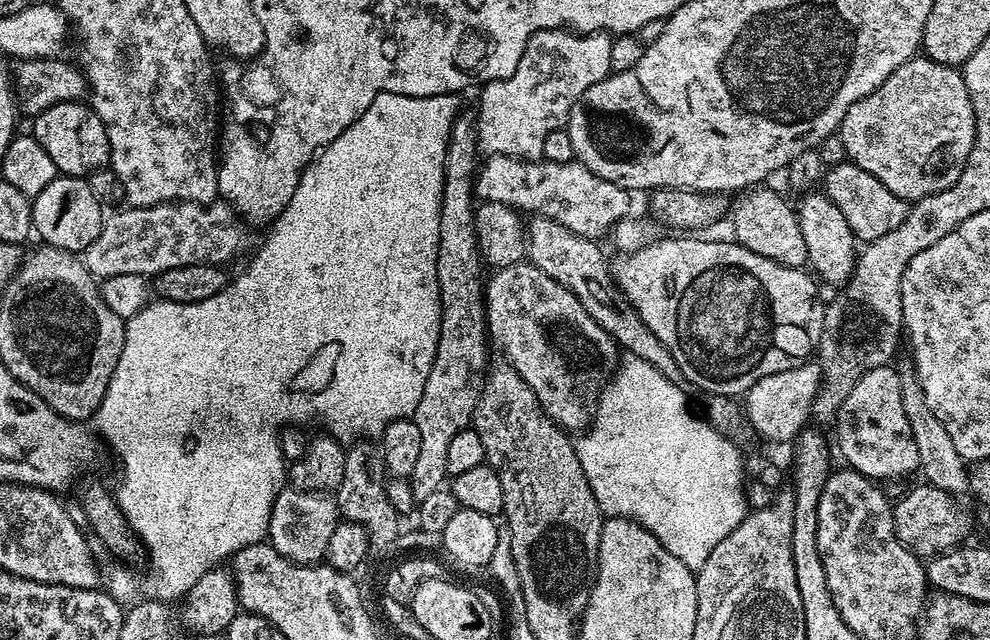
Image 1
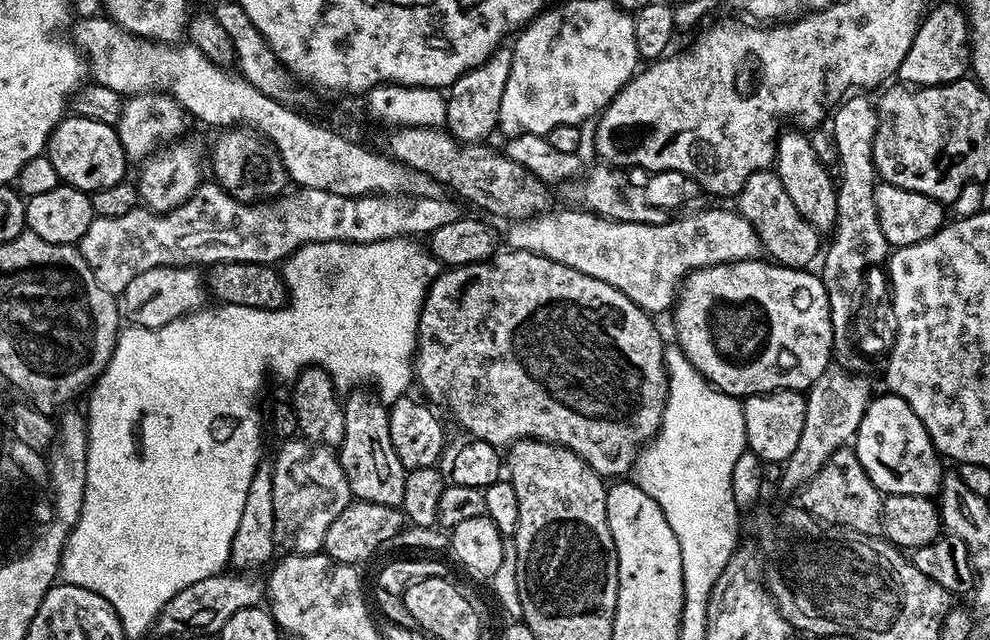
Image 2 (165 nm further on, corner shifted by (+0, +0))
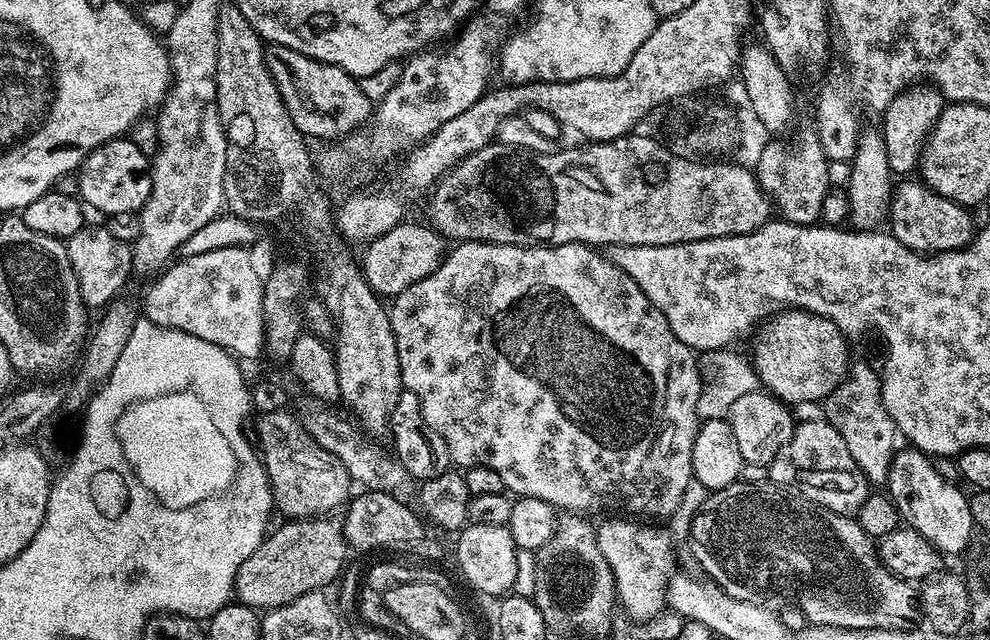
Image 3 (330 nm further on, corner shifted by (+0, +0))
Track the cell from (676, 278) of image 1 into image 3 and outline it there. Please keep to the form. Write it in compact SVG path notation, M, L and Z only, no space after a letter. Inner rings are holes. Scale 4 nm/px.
M780 310L777 316L766 320L755 329L756 349L753 350L752 356L750 355L751 363L756 369L757 381L773 396L783 400L789 406L812 404L815 400L816 403L824 401L848 374L849 341L841 332L840 327L834 321L829 320L827 316L819 316L803 310Z

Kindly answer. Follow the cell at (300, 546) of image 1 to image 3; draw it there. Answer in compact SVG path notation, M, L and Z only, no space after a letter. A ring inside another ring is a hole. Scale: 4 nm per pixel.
M288 410L283 412L271 412L265 416L260 416L259 419L257 419L258 422L256 424L256 432L258 435L260 435L260 444L258 440L258 448L262 453L264 471L268 473L268 484L270 487L272 487L272 502L275 511L277 513L281 512L281 514L284 515L284 518L291 518L294 520L311 520L313 516L327 516L329 514L335 513L337 511L335 508L338 507L340 503L343 505L345 501L349 499L350 491L348 492L348 487L353 487L354 481L352 477L348 475L346 466L342 466L342 462L339 460L339 458L332 454L330 450L323 448L322 445L319 444L319 442L315 440L306 429L304 429L301 417L299 415L291 416L290 413L291 411Z

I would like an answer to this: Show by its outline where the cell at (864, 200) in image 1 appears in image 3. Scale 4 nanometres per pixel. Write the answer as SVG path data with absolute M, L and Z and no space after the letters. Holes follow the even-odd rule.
M908 178L895 185L887 223L892 224L891 236L912 252L953 252L965 248L972 241L974 227L972 228L972 216L968 212L971 211L965 205L938 194L919 179Z

